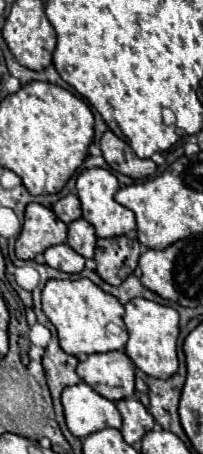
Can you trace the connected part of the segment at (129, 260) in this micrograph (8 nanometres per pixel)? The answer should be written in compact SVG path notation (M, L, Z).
M115 236L97 240L95 248L95 264L97 274L113 284L119 286L129 274L135 272L139 262L139 242L127 236Z

